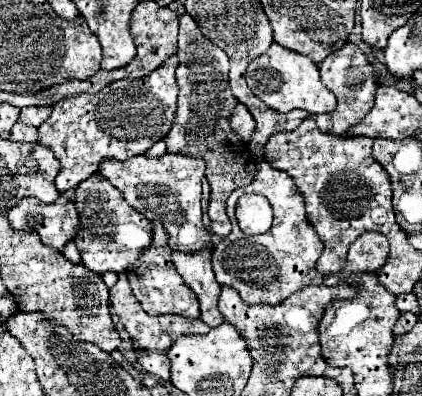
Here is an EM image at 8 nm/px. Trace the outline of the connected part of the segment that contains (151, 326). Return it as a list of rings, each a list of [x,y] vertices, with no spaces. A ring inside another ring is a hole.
[[[119,274],[117,284],[109,290],[111,294],[111,306],[115,308],[117,316],[121,318],[125,330],[129,332],[129,338],[133,342],[139,344],[141,350],[151,350],[151,352],[167,352],[171,348],[171,344],[175,342],[175,338],[183,336],[183,334],[207,334],[211,328],[203,322],[203,320],[189,320],[183,316],[149,316],[143,312],[143,308],[139,306],[137,298],[131,292],[131,286],[127,282],[127,274]]]

